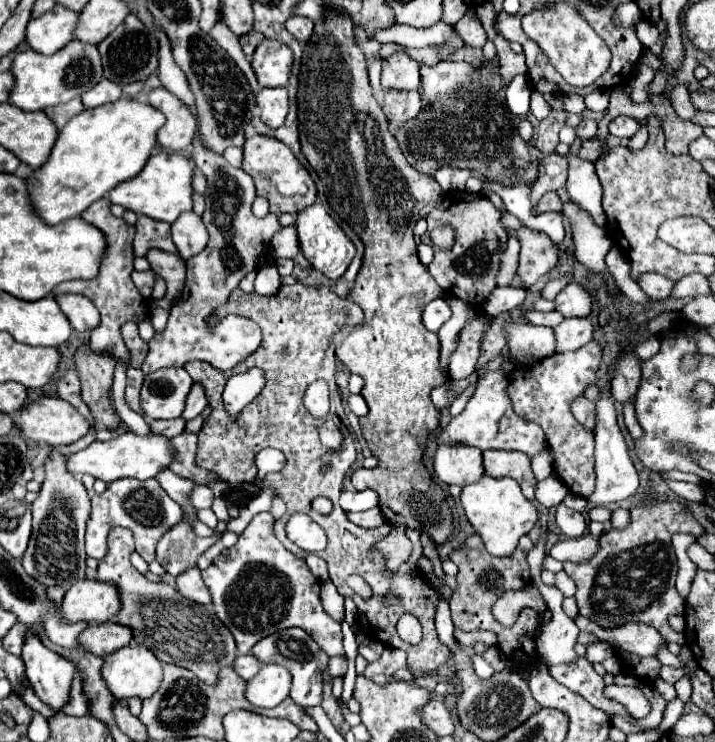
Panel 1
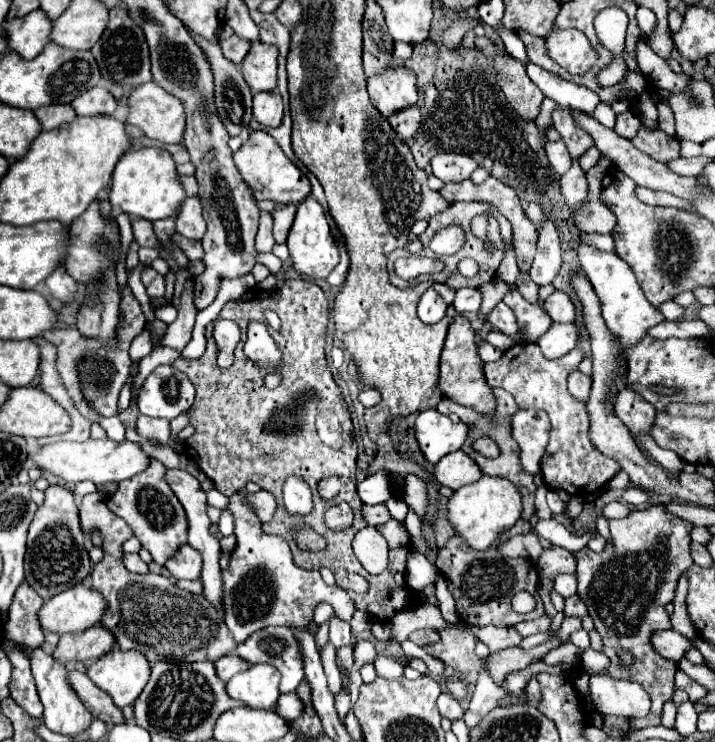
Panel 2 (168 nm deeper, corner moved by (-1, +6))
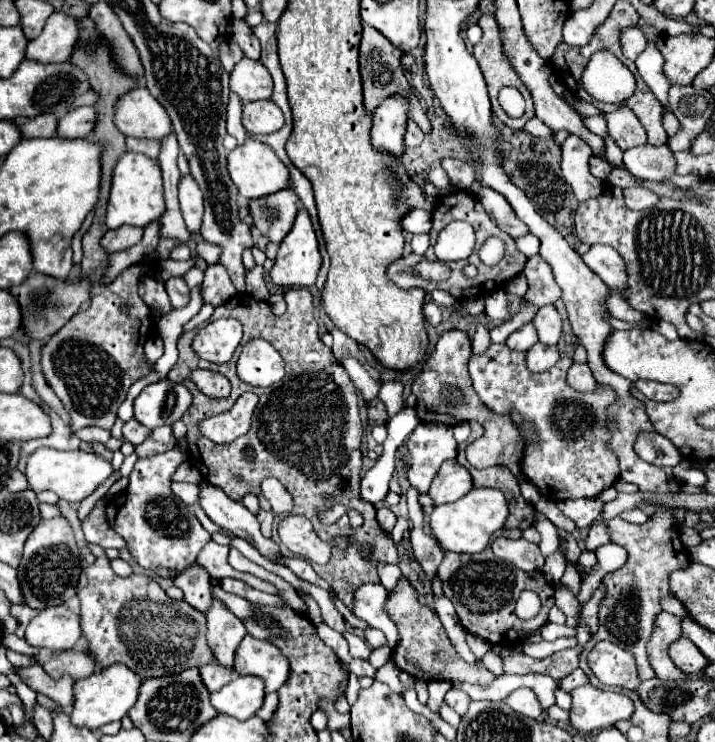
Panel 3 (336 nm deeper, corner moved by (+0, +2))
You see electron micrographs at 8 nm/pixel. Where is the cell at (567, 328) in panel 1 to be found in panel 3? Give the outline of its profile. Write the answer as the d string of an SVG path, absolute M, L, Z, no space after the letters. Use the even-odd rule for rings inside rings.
M537 342L533 348L527 350L525 354L525 364L531 372L547 372L557 360L559 360L559 350L555 346L545 346Z

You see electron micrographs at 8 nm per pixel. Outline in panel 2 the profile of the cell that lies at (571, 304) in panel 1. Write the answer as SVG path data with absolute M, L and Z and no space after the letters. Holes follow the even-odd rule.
M554 290L544 302L544 310L552 316L554 322L572 322L576 316L576 306L570 296L562 290Z

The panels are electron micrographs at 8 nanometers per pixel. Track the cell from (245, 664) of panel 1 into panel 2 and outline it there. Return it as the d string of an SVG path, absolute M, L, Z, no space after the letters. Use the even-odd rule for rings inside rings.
M228 654L220 660L216 660L216 672L224 682L228 682L234 674L248 670L248 666L250 664L246 660L240 660L240 656L236 656L236 654Z

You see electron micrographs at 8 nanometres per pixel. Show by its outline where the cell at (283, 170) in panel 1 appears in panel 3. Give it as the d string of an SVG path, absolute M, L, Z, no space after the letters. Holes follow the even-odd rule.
M247 138L245 144L237 146L233 152L227 154L227 170L243 198L261 198L281 188L289 188L289 174L283 162L275 156L275 152L269 146L251 138Z

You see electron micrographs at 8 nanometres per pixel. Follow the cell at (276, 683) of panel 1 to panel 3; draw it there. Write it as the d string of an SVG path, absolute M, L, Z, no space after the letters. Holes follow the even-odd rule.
M235 676L229 684L211 694L211 706L215 706L219 714L247 720L261 708L263 698L263 680L257 676Z

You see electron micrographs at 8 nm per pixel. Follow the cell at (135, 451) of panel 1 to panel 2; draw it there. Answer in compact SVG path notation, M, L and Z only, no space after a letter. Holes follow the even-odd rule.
M110 438L104 440L86 440L86 442L56 442L40 448L32 456L38 468L44 468L58 478L62 478L66 484L76 484L82 480L92 480L96 486L102 486L106 482L120 482L126 478L132 478L150 464L150 456L142 450L138 442L116 442Z

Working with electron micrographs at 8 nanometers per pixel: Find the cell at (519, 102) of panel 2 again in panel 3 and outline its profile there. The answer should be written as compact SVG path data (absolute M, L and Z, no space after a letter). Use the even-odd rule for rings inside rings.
M483 14L483 16L479 18L479 26L481 26L481 30L483 30L483 38L473 46L473 56L475 56L475 60L479 62L479 68L481 68L481 72L483 72L483 78L485 78L485 82L487 82L489 98L491 98L491 106L493 106L493 114L495 114L503 124L507 124L509 128L521 130L523 124L535 116L535 108L533 108L531 94L527 92L527 88L523 86L523 82L519 80L519 76L513 72L513 68L507 64L507 58L505 58L503 46L501 46L501 34L499 34L499 28L497 28L497 24L495 24L495 18L489 16L489 14ZM503 86L513 86L513 88L517 88L517 90L523 94L523 98L525 98L525 102L527 102L527 110L525 110L525 114L523 114L521 118L511 118L511 116L507 116L507 114L501 110L501 106L499 106L499 102L497 102L497 94L499 94L499 90L501 90Z

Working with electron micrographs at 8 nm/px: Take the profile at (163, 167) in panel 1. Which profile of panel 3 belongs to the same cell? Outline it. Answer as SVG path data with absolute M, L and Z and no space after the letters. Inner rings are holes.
M125 152L115 164L113 182L111 182L111 196L107 204L107 228L115 230L123 224L145 228L153 220L163 216L163 180L159 166L149 160L145 154Z

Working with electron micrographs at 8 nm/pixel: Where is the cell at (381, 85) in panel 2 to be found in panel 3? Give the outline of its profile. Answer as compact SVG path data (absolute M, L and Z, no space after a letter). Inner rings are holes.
M391 96L379 104L373 114L371 126L371 146L379 152L401 158L405 152L403 136L407 124L407 100L401 96Z

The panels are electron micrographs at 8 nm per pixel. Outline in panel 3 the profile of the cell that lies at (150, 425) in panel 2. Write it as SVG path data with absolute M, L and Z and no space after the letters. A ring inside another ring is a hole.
M131 418L129 422L123 424L123 438L125 438L127 442L131 442L133 446L141 444L141 442L149 436L149 432L151 432L151 430L147 430L145 426L141 426L135 418Z

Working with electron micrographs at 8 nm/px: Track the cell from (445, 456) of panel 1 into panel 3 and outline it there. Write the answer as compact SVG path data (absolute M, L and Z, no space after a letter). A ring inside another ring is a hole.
M445 460L441 470L435 474L435 480L431 482L427 494L431 496L433 506L439 506L463 498L471 488L471 474L457 460Z

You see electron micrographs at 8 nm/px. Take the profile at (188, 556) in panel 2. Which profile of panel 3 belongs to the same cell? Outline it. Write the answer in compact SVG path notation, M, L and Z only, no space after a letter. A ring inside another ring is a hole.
M193 564L187 570L179 572L173 578L173 584L183 590L183 600L187 604L191 604L195 610L205 614L207 608L211 608L211 602L213 602L211 592L209 592L209 588L211 588L209 580L211 580L209 574L201 566Z

